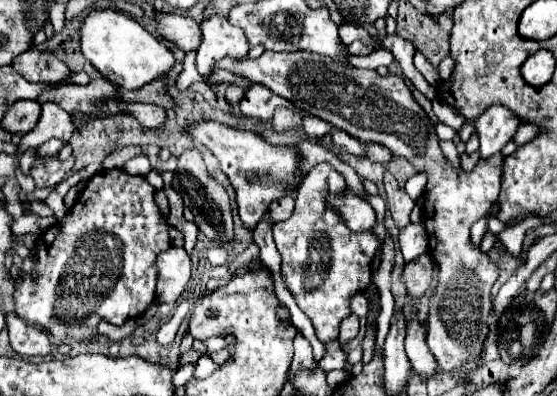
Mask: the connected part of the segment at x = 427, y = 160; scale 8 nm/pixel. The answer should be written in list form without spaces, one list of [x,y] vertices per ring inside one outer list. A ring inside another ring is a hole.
[[[273,51],[263,53],[255,61],[243,59],[233,63],[231,59],[223,59],[217,69],[229,69],[251,83],[269,87],[301,111],[331,123],[363,143],[381,143],[389,147],[393,155],[403,155],[413,163],[417,173],[427,175],[423,227],[429,237],[429,253],[439,271],[439,283],[429,295],[427,345],[439,367],[445,371],[455,371],[461,363],[473,367],[489,333],[487,317],[491,313],[491,287],[499,277],[499,267],[471,243],[469,229],[499,197],[503,155],[497,153],[489,159],[479,159],[473,171],[453,167],[439,147],[435,125],[431,125],[427,113],[411,95],[405,79],[393,73],[381,77],[373,69],[347,67],[343,61],[333,61],[331,57],[321,57],[317,53]]]

